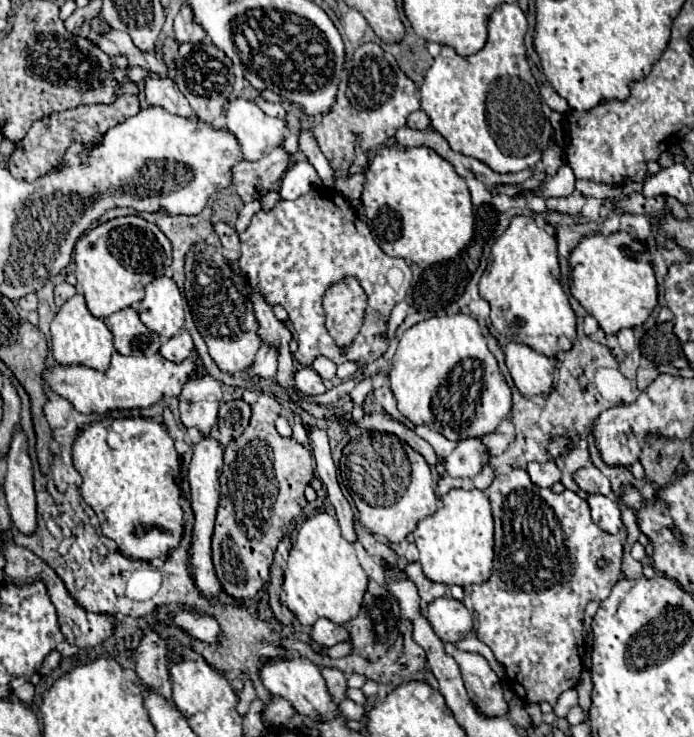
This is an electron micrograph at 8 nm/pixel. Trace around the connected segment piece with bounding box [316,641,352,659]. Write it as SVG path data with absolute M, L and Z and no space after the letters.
M344 641L344 643L338 643L338 645L330 647L330 649L318 649L316 653L322 655L322 657L330 657L330 659L342 659L342 657L350 655L350 651L352 651L352 645Z

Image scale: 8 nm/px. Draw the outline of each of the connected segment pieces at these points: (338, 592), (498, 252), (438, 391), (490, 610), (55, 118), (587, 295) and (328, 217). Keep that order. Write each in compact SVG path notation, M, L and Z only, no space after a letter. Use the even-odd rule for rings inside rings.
M318 513L306 519L290 551L280 595L282 603L296 615L296 619L308 627L312 627L320 617L344 625L358 615L366 585L368 575L360 567L354 545L342 539L338 519L328 513Z
M512 217L508 229L496 239L490 269L480 279L480 295L490 303L492 327L502 337L526 343L548 357L572 347L576 315L560 285L556 239L540 229L532 217Z
M464 313L432 317L404 331L394 353L390 389L404 417L408 417L414 425L428 425L432 431L438 431L452 441L494 433L494 429L508 417L512 403L510 387L506 385L494 355L486 347L486 339L478 321Z
M510 469L508 473L496 475L492 485L486 489L492 503L494 525L502 527L504 541L494 541L494 569L486 583L464 585L464 607L474 609L478 617L478 639L484 641L494 657L504 665L508 681L516 695L526 703L550 703L556 705L558 697L574 689L582 673L584 655L584 607L588 601L604 601L612 583L616 583L622 563L622 549L626 543L626 529L616 535L600 531L590 519L590 509L584 499L574 491L554 493L552 489L536 487L524 469ZM606 559L606 567L598 567L598 561Z
M122 93L112 105L88 105L88 107L76 107L76 109L52 113L52 115L36 121L30 127L28 135L16 145L14 153L10 155L8 169L14 177L34 181L36 177L48 173L54 165L58 165L62 161L62 155L70 143L74 143L74 141L82 141L82 143L96 141L110 127L126 121L128 117L136 115L138 111L140 111L138 97L134 93Z
M616 231L608 237L602 233L582 237L572 249L568 263L572 269L572 295L596 317L608 335L624 327L642 325L658 305L658 289L648 249L624 231Z
M318 187L294 201L278 201L272 209L260 209L248 229L240 233L242 253L238 259L240 269L252 279L252 287L264 291L264 299L274 305L282 305L298 333L298 351L294 359L310 367L316 357L328 357L340 365L346 361L356 363L360 369L374 363L388 349L388 319L396 303L404 301L408 285L412 281L412 269L400 257L388 257L374 243L366 223L358 219L354 207L328 187ZM342 277L356 277L368 293L368 311L362 331L354 339L348 351L334 345L324 329L322 295L328 285Z

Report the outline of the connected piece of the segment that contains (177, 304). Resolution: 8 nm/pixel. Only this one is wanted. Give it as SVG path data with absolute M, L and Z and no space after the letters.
M160 277L146 285L146 295L136 305L136 311L142 323L158 333L162 341L172 339L184 327L182 295L170 277Z

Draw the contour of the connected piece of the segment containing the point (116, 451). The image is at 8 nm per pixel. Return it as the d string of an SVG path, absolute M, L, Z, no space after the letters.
M120 417L94 421L82 429L72 447L74 467L82 475L80 493L84 501L94 509L100 519L104 537L116 541L118 551L126 557L152 561L154 557L168 555L182 539L182 509L180 509L180 487L176 477L180 475L180 457L174 449L174 441L168 431L151 418Z

